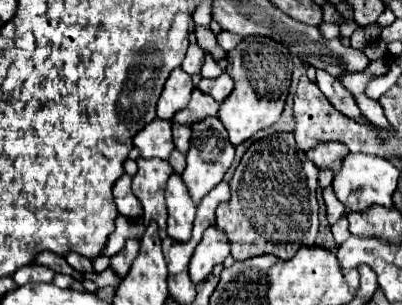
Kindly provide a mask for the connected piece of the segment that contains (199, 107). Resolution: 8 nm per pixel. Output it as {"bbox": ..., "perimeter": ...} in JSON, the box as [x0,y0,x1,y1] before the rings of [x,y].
{"bbox":[173,89,219,125],"perimeter":[[[195,89],[189,105],[173,117],[173,123],[193,125],[195,121],[203,121],[203,117],[215,117],[219,111],[219,103],[213,97],[207,97],[203,91]]]}

